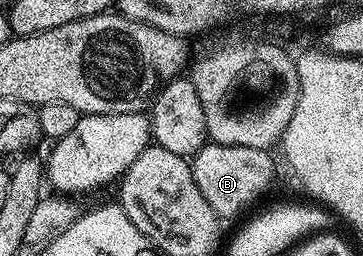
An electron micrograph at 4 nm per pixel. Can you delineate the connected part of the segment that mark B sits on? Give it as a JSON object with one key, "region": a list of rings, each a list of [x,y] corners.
{"region":[[[207,142],[192,156],[195,186],[199,186],[199,194],[207,198],[207,206],[211,206],[219,218],[239,215],[268,190],[273,180],[273,160],[269,155],[263,148]]]}

